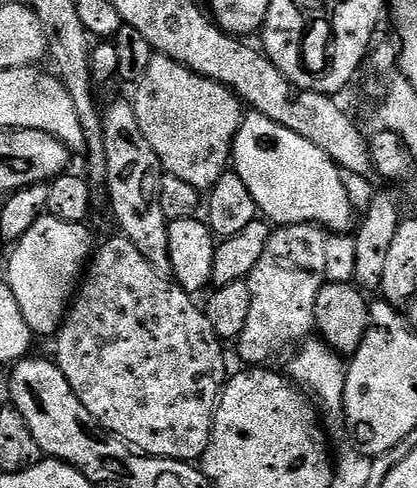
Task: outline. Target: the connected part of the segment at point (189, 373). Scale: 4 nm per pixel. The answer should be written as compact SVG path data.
M124 237L109 239L101 248L96 248L91 262L87 267L87 274L76 292L75 298L65 316L60 331L55 336L57 342L57 355L55 362L61 368L63 377L71 385L75 397L83 401L83 409L95 417L100 427L125 440L130 447L136 449L142 455L153 455L156 459L178 459L184 463L193 463L200 460L201 454L207 449L209 438L213 432L213 415L217 412L217 401L221 397L221 388L224 387L227 378L225 371L225 351L222 340L217 338L215 329L211 329L211 321L207 321L204 310L196 303L194 296L185 291L168 274L159 272L147 261L139 249L131 240Z

